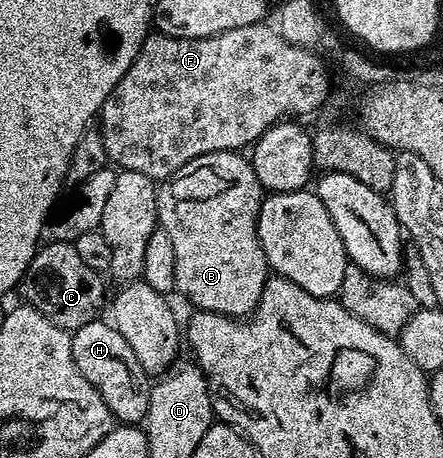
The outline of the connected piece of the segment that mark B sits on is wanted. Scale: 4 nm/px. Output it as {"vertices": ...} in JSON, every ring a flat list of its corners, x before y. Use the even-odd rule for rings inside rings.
{"vertices":[[230,149,198,155,173,177,159,182,156,220,174,247,175,292,196,305,192,307,237,319,255,313,270,276,258,239,261,200,262,190,251,160]]}

